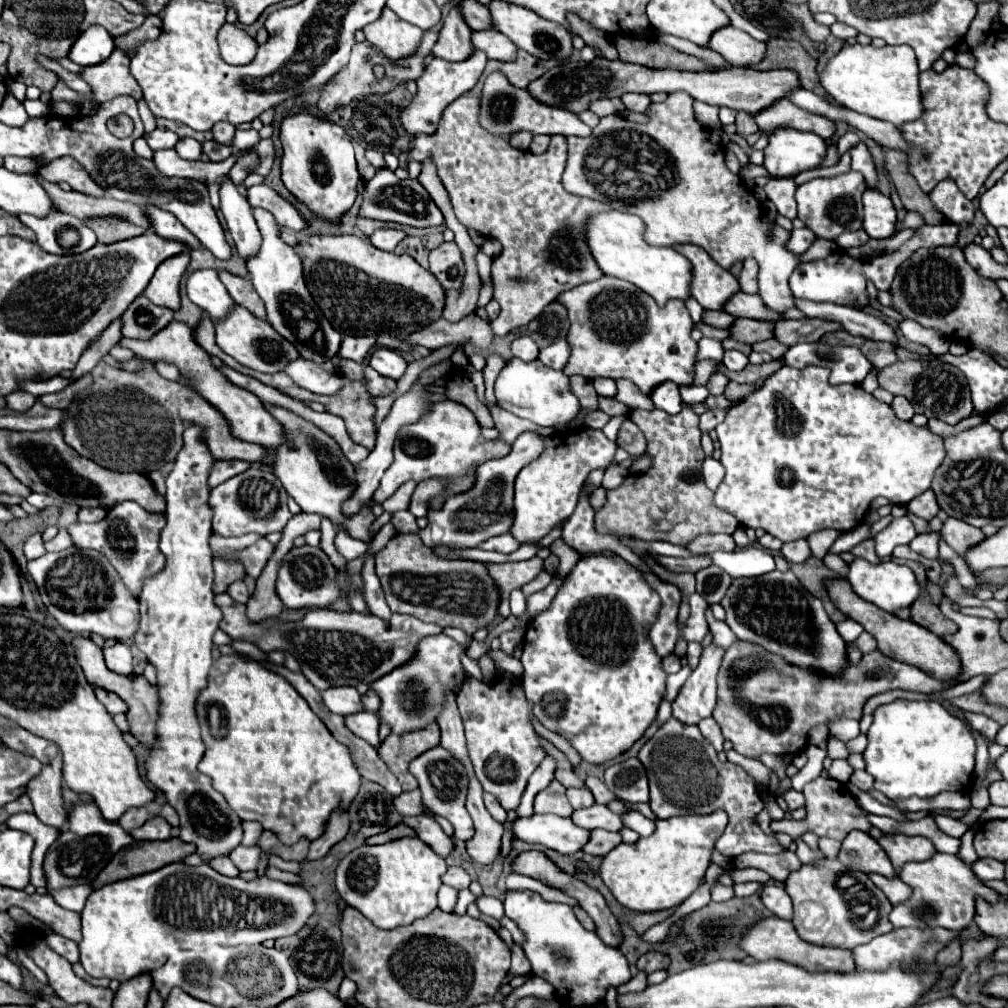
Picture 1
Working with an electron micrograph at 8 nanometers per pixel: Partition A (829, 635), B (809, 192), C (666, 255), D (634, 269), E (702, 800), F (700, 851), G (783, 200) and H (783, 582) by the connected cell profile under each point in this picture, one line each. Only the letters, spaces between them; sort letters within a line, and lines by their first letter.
A H
B
C D
E
F
G

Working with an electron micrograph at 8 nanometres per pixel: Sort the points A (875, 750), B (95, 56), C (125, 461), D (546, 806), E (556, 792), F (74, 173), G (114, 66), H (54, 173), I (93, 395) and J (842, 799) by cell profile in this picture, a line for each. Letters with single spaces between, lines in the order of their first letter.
A
B
C I
D E
F H
G
J

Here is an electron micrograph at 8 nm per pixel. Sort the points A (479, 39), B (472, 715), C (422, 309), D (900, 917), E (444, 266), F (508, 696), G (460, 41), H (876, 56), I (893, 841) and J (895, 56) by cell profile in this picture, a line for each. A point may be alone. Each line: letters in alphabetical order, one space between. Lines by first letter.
A
B F
C
D
E
G
H J
I

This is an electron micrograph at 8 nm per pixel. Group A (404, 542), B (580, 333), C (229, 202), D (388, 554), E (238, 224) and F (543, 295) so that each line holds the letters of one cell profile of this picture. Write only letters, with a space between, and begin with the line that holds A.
A D
B
C E
F

